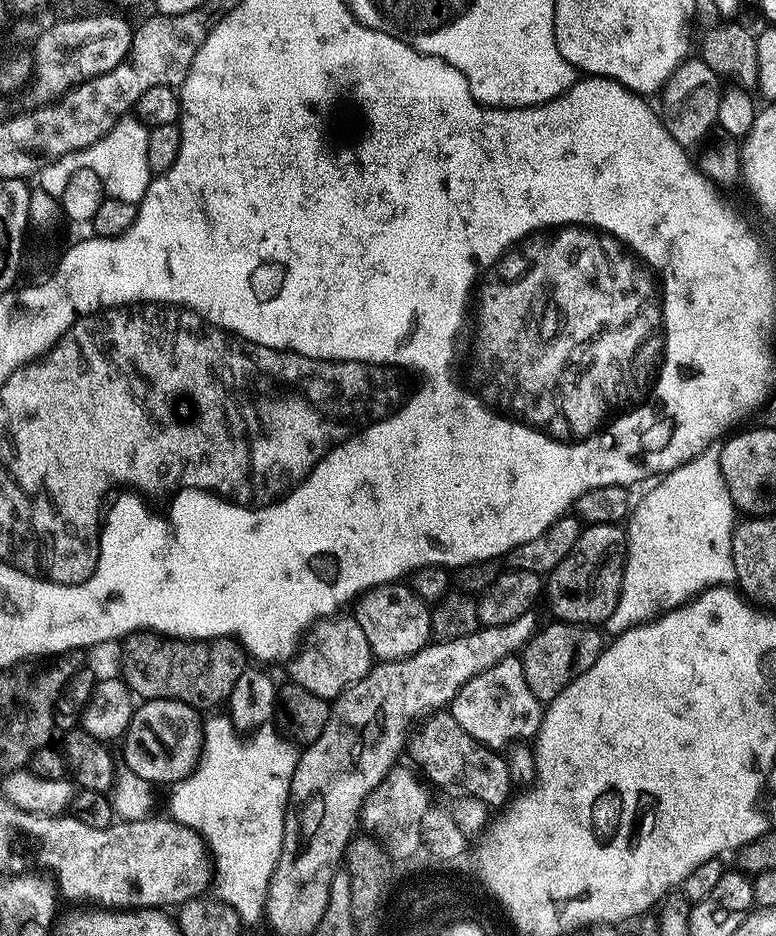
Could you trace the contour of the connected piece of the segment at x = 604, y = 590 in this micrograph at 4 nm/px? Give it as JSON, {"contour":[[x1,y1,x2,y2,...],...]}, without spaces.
{"contour":[[590,524,581,531,574,550,546,576,546,600,557,621,565,624,603,625,614,614,624,577,628,537,620,524]]}

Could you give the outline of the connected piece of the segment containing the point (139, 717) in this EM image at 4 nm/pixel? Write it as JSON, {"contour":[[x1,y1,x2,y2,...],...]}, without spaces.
{"contour":[[144,700,141,705,133,711,130,726,122,737,123,765,155,786,175,786,179,780,192,775,200,760,200,751,204,748,201,713,177,700]]}

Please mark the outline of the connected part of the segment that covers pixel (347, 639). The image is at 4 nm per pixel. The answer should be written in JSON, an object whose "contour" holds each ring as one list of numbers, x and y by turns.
{"contour":[[335,614,323,620,317,620,311,628,307,629,298,651,291,657,287,665,291,683,300,688,310,690,310,694,321,696,326,701,333,701,337,696,349,688,351,684,357,684,374,667,374,657,370,650,370,642,366,642,366,634,362,634,362,626,351,615]]}

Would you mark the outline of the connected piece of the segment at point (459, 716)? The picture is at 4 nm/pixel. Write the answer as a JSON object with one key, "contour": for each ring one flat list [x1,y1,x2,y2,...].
{"contour":[[515,655,502,658,502,662,470,678,470,682,456,692,450,711,454,722,458,722,470,738,488,748,504,750,511,742,528,742,535,737,540,728,542,702,530,694,530,686,526,686,524,661]]}

